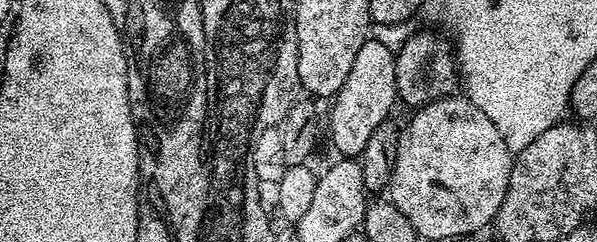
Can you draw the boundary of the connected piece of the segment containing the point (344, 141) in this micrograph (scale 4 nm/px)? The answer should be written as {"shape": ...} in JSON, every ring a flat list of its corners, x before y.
{"shape":[[367,39,363,47,359,47,347,80,343,87,331,98,333,105,329,109,329,137,345,159,360,158,363,147,367,147,367,139,371,131,379,127,379,123,390,120,393,104,398,104,397,95,397,58,394,50,389,49,382,41]]}

